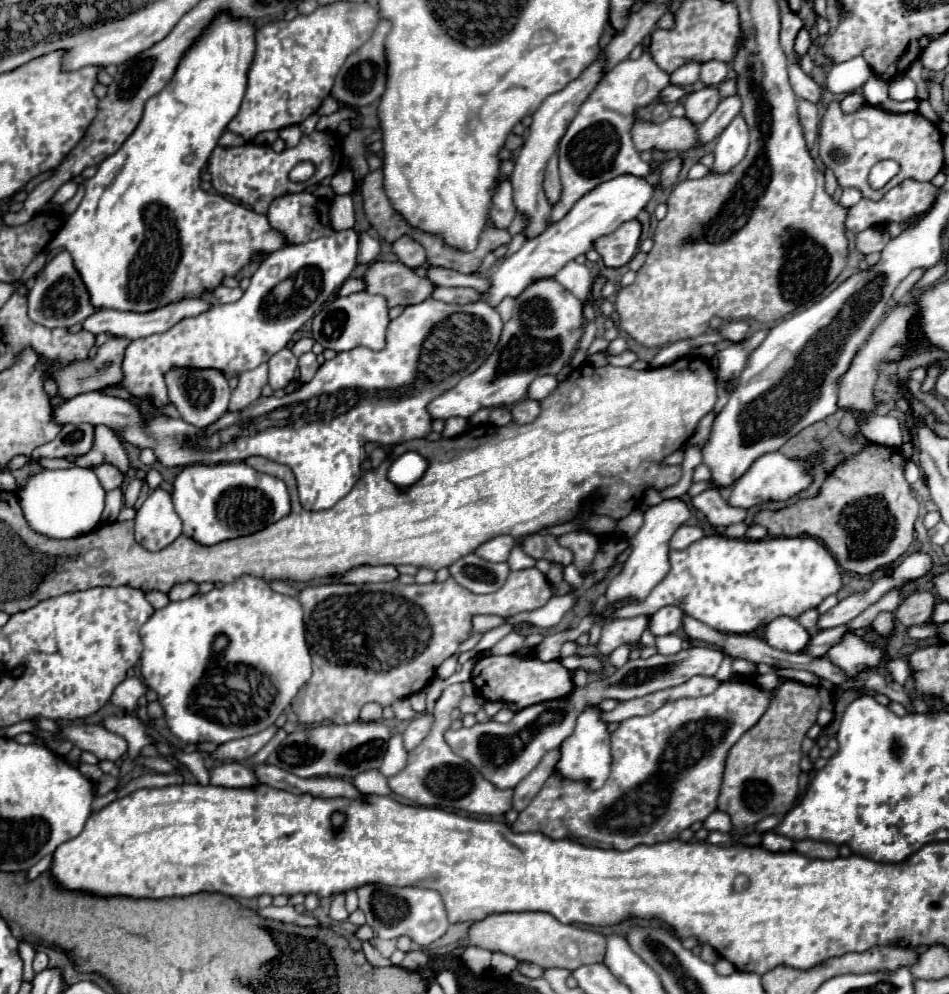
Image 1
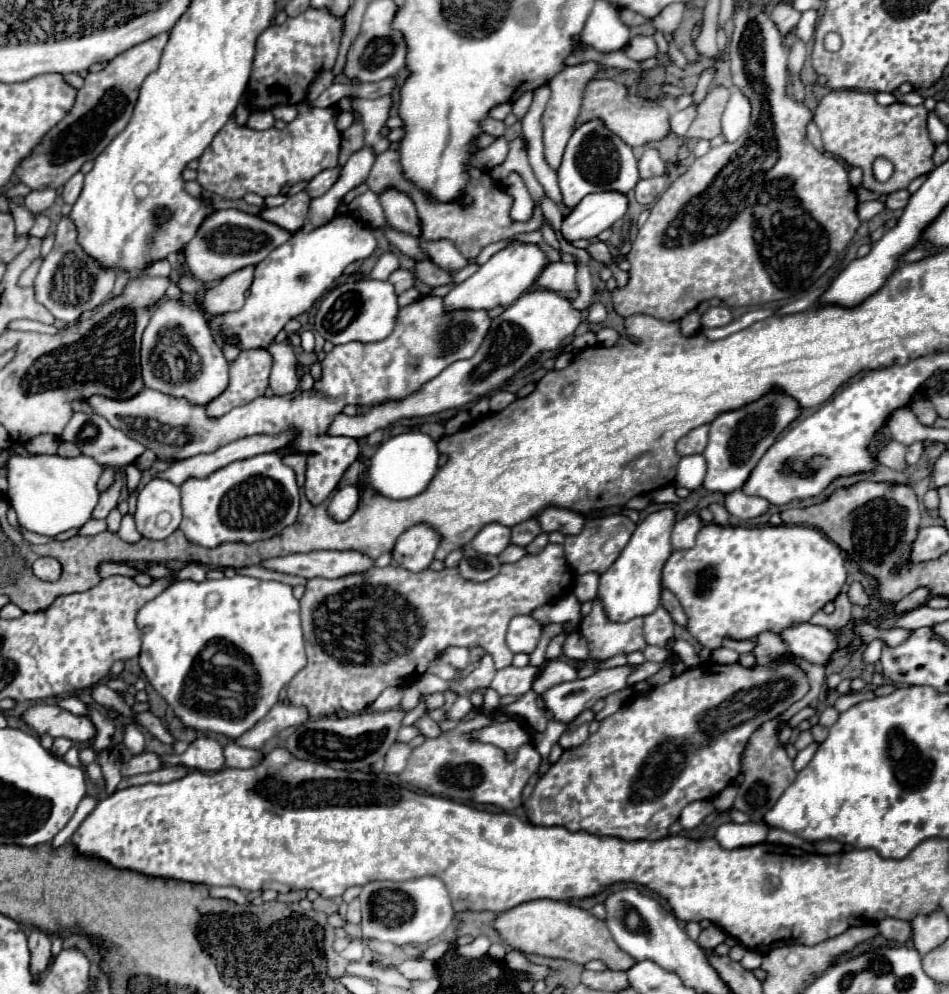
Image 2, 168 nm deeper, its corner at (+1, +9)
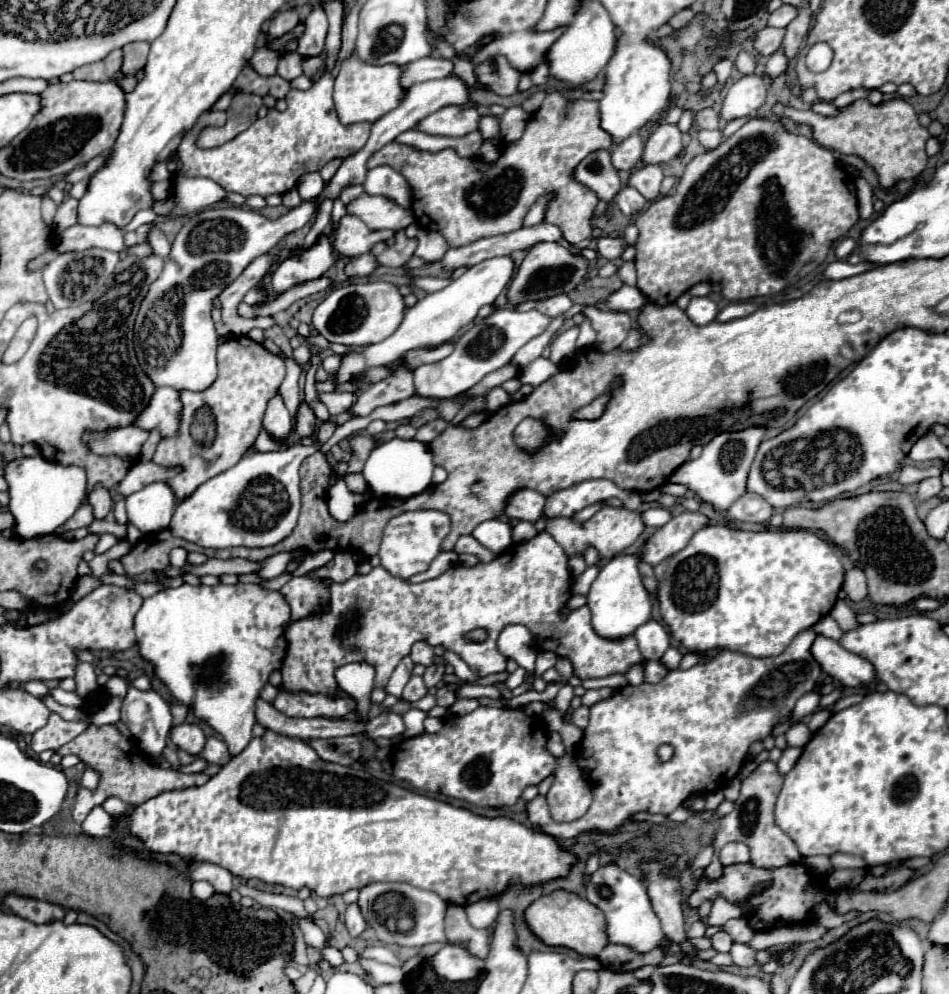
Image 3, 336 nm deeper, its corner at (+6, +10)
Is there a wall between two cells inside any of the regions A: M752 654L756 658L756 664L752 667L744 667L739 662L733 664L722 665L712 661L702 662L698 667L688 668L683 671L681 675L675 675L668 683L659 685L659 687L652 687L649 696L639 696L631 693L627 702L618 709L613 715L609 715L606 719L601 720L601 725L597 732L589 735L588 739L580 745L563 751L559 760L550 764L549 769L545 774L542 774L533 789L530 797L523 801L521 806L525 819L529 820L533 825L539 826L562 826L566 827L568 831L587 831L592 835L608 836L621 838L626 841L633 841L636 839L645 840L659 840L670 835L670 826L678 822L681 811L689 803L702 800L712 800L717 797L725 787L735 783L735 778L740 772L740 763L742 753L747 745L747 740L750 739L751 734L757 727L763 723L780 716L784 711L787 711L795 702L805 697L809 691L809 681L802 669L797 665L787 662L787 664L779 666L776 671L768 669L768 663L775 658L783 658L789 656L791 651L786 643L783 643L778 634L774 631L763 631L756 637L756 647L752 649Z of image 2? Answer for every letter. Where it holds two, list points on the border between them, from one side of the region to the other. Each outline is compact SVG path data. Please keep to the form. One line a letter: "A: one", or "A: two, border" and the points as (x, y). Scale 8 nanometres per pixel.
A: one

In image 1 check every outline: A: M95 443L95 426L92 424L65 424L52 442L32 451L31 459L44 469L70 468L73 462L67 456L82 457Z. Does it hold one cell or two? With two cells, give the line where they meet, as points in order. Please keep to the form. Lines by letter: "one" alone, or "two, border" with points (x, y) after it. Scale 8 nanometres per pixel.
A: two, border (64, 458), (41, 457), (37, 461)

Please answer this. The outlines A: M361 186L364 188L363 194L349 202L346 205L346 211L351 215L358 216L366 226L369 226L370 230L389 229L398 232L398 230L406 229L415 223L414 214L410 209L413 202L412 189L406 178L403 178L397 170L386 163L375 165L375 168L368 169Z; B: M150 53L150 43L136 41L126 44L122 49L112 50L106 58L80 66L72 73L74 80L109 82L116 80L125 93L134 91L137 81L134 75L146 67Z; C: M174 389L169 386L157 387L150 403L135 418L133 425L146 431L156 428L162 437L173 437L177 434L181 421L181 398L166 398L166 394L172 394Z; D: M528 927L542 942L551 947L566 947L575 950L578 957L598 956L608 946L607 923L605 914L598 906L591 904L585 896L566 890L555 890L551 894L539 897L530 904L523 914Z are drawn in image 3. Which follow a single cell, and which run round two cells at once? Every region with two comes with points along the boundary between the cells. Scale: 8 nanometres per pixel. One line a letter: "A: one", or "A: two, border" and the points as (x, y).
A: two, border (364, 191), (373, 195), (386, 195), (404, 208), (409, 209)
B: two, border (122, 49), (121, 72), (124, 75), (133, 75)
C: one
D: one

